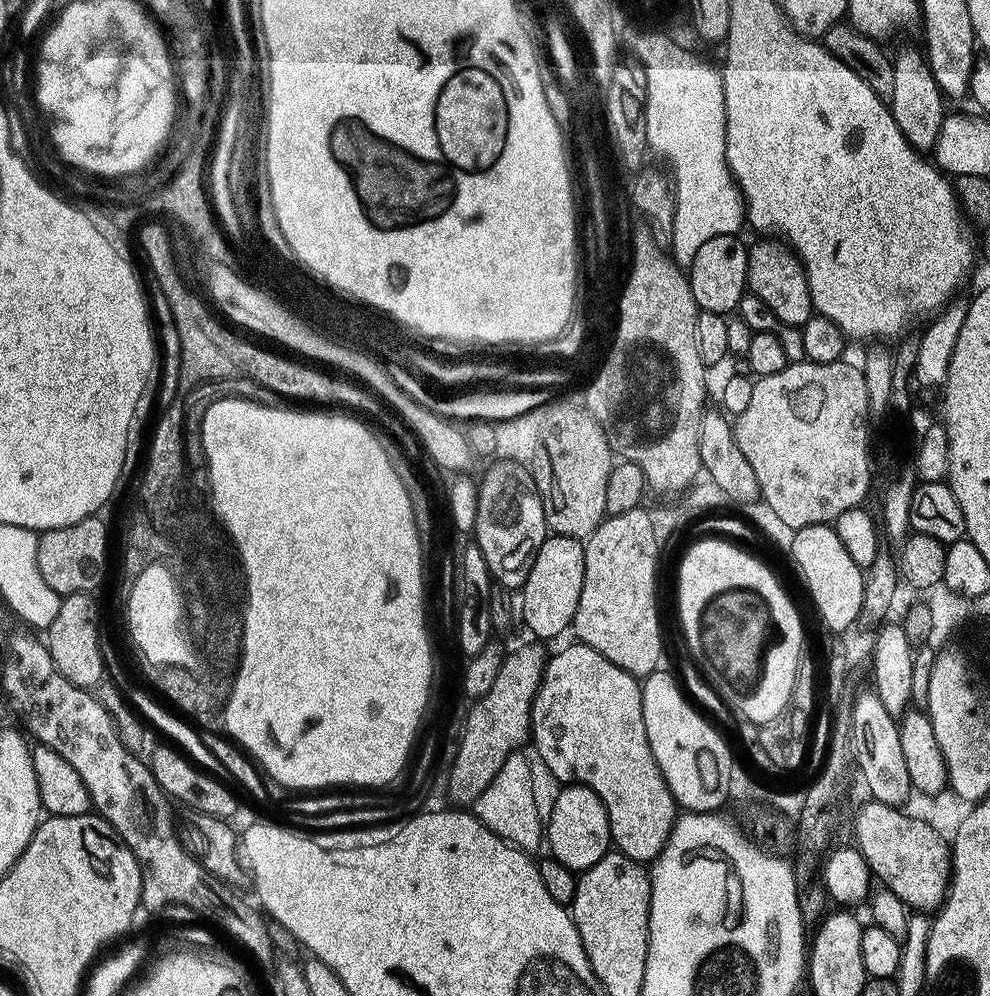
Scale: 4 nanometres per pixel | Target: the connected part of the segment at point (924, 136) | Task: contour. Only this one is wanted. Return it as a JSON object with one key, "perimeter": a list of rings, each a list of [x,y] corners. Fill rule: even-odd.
{"perimeter":[[[919,47],[900,48],[891,57],[894,90],[890,97],[892,117],[910,146],[921,154],[928,154],[936,147],[938,130],[946,115],[945,97],[936,84],[925,53]],[[917,48],[917,49],[916,49]]]}

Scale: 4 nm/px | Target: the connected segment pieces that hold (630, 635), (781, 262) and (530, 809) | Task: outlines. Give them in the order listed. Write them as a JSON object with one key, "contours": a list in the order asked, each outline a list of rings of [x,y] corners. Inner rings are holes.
{"contours":[[[[641,506],[634,510],[626,510],[626,514],[617,516],[605,515],[604,520],[593,530],[592,535],[583,541],[584,545],[584,577],[582,578],[582,598],[578,598],[578,610],[572,619],[571,631],[576,632],[575,639],[581,644],[590,646],[602,654],[602,658],[610,658],[614,666],[626,670],[631,676],[647,678],[661,667],[660,659],[664,656],[664,640],[660,637],[660,612],[656,609],[656,563],[660,560],[660,544],[658,538],[657,523],[653,513],[647,512],[647,507]]],[[[760,238],[748,250],[748,287],[747,291],[756,295],[790,327],[800,328],[814,315],[808,279],[800,259],[787,244],[776,238]]],[[[523,751],[519,752],[512,752],[510,754],[510,758],[506,758],[506,762],[502,762],[502,770],[498,770],[498,774],[494,774],[494,782],[490,782],[490,786],[486,786],[486,790],[482,790],[482,794],[476,799],[476,803],[474,805],[474,814],[477,818],[485,824],[490,831],[494,834],[498,834],[504,841],[508,844],[512,844],[515,848],[520,848],[523,852],[529,854],[536,854],[536,851],[539,850],[540,844],[541,848],[542,845],[545,843],[546,840],[546,824],[545,821],[542,819],[542,812],[540,816],[540,808],[536,805],[536,784],[532,781],[532,764],[530,761],[524,757],[525,753]]]]}

